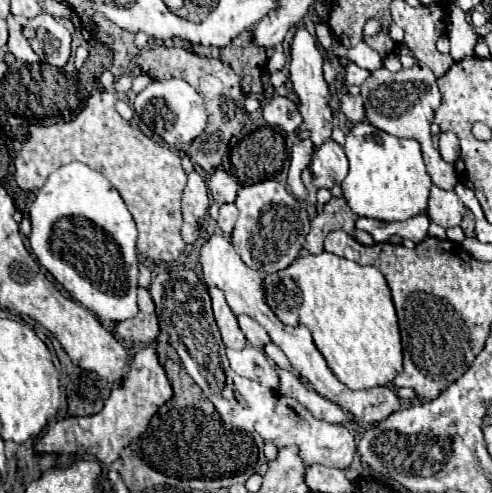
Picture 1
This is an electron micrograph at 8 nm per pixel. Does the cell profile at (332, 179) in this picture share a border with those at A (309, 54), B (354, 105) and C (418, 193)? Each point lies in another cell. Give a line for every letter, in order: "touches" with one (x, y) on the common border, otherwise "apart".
A: touches (322, 143)
B: apart
C: touches (347, 161)

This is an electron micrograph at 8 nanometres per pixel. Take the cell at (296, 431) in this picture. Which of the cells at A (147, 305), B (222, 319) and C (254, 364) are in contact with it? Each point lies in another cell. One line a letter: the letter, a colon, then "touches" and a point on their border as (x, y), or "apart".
A: touches (155, 310)
B: touches (214, 318)
C: touches (246, 377)

